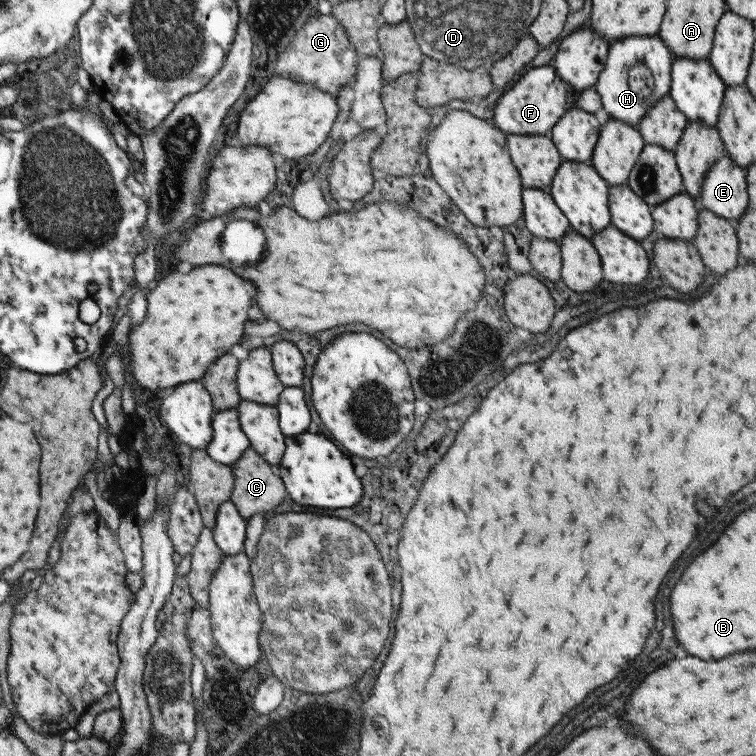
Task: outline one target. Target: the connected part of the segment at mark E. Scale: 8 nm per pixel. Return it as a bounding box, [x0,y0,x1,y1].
[702,155,748,224]

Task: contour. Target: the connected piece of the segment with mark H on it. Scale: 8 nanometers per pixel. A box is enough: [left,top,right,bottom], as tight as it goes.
[593,35,674,126]

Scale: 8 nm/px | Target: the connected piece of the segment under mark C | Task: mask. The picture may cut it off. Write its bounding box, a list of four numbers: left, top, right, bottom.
[230,448,288,520]

